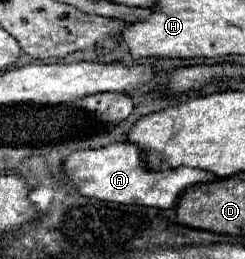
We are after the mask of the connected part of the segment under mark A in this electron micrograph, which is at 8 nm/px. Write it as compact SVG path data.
M113 143L101 149L83 149L75 151L65 161L65 173L69 177L69 183L73 183L79 189L79 195L95 197L101 201L113 201L113 203L135 203L145 207L157 207L157 209L169 209L175 207L181 193L189 187L217 181L219 177L193 167L177 167L167 171L153 171L145 165L145 153L133 143Z

